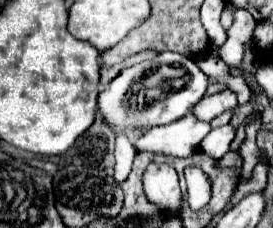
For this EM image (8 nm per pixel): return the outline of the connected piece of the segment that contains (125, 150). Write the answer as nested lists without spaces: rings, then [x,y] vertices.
[[[117,134],[117,144],[115,144],[115,180],[123,182],[129,172],[131,172],[131,164],[135,158],[135,148],[131,144],[131,140],[123,134]]]

